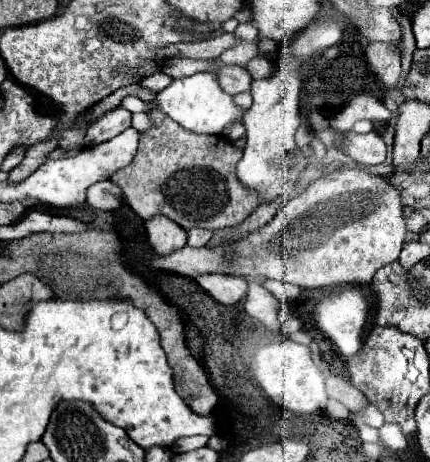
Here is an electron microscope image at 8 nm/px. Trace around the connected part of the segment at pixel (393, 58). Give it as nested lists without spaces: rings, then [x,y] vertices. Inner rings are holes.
[[[371,41],[367,51],[367,61],[385,85],[385,89],[395,87],[399,81],[401,73],[401,57],[397,53],[397,47],[393,43],[383,43],[383,41]]]

